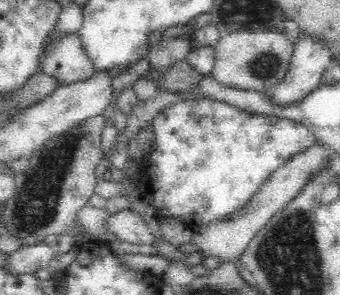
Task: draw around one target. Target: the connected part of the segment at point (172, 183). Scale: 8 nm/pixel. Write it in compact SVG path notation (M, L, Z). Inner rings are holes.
M208 98L174 102L164 107L152 124L154 144L139 162L140 196L156 209L157 216L178 218L189 229L242 210L274 170L291 156L318 142L304 124L269 114L246 112L232 104Z

